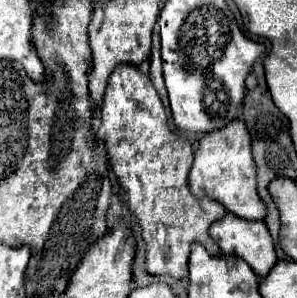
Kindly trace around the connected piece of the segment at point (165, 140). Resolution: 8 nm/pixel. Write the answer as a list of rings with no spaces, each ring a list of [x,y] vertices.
[[[116,66],[110,74],[100,114],[102,122],[96,136],[104,140],[110,166],[122,188],[120,194],[124,202],[128,200],[130,210],[142,226],[142,238],[148,248],[146,270],[152,276],[186,276],[192,242],[200,242],[208,254],[220,252],[208,228],[226,214],[218,200],[210,196],[198,198],[188,188],[188,172],[194,160],[190,140],[170,130],[160,96],[150,76],[138,66]]]

